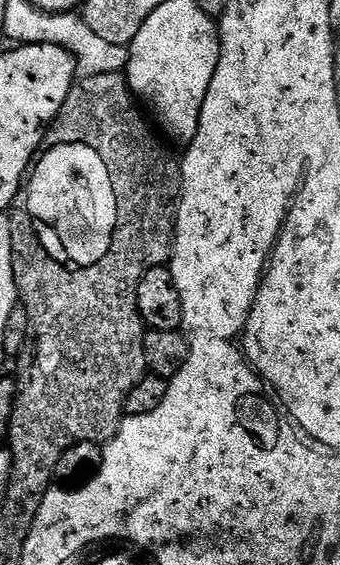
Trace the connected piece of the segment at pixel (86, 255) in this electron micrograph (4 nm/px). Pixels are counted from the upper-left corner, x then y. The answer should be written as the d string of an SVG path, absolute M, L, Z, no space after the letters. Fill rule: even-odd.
M81 146L59 148L55 152L45 154L44 158L45 162L41 164L41 168L32 169L25 188L26 207L29 210L29 218L33 218L33 226L37 230L37 242L41 242L49 262L59 266L69 264L69 254L77 262L95 262L107 250L113 220L115 220L115 200L113 200L105 166L97 158L97 154Z

